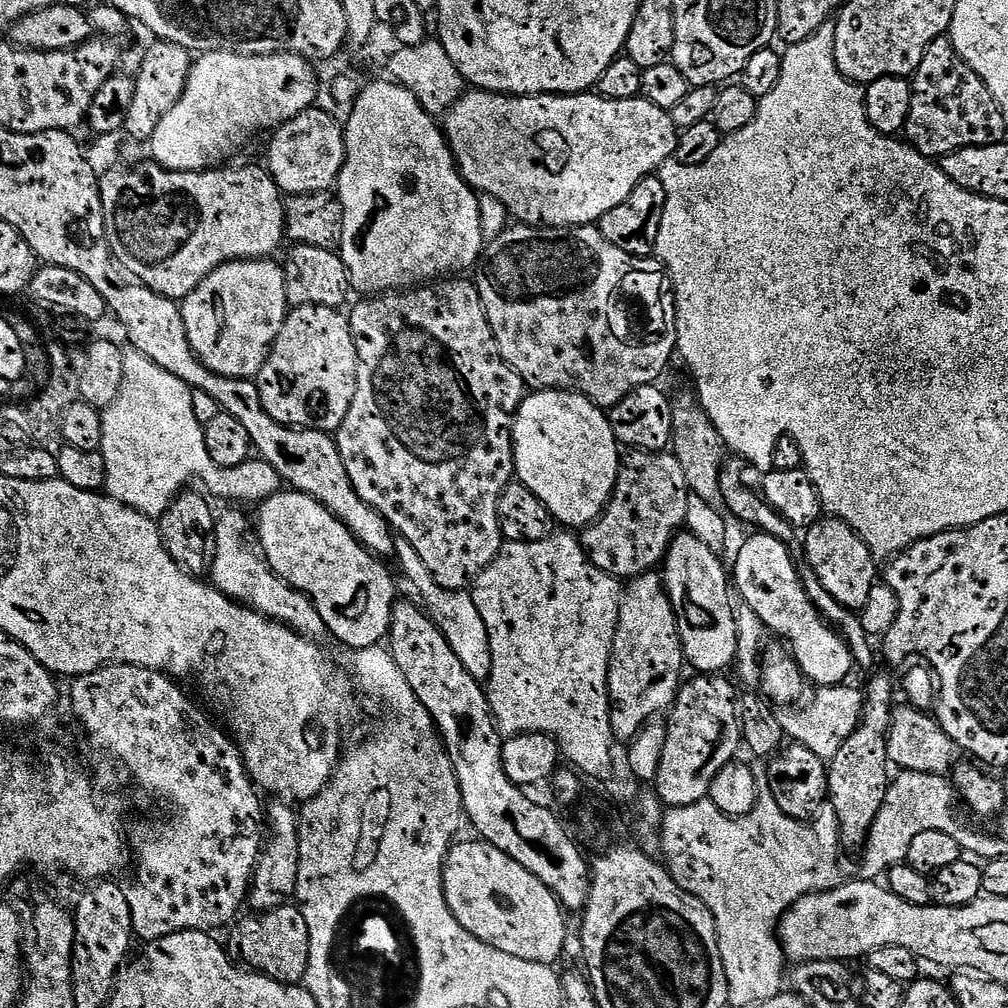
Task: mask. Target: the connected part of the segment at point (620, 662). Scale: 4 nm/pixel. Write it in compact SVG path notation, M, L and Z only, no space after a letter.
M653 570L645 574L645 576L637 576L623 589L622 599L620 602L620 617L618 618L618 626L614 634L614 642L612 643L612 661L610 662L610 670L608 671L608 699L612 706L612 734L617 741L625 740L631 742L636 739L641 731L651 721L655 721L660 716L659 712L667 713L675 704L677 696L680 694L682 687L682 679L680 675L686 669L686 661L684 659L684 642L682 633L678 625L676 625L676 611L672 608L672 599L668 597L668 589L664 587L664 577L659 571Z

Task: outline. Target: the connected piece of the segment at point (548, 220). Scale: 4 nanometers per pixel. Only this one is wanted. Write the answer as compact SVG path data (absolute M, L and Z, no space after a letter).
M468 90L456 101L446 114L446 135L452 154L456 158L456 167L466 183L477 193L498 198L509 217L516 216L521 225L543 226L545 228L575 228L595 225L607 212L614 210L648 176L659 173L661 166L676 154L678 129L672 121L672 113L667 108L659 108L643 98L629 98L624 101L608 100L599 94L553 94L551 96L506 96L498 92Z

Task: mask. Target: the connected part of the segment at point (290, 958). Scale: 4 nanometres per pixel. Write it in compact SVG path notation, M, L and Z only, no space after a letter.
M286 903L280 908L259 913L255 919L253 924L237 923L231 929L232 937L226 940L228 955L243 967L269 976L271 980L299 985L311 966L309 927L299 907Z

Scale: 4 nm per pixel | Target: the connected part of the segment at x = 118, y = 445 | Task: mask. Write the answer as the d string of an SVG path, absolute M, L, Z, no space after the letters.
M132 350L125 355L122 390L115 402L102 412L104 418L102 451L108 474L107 495L138 510L144 516L160 518L175 502L176 497L191 485L188 484L191 480L201 480L212 491L213 499L254 504L263 503L283 489L284 483L277 470L259 457L251 457L239 466L218 467L214 458L210 458L210 450L206 450L204 425L195 417L192 391L186 382L158 366L146 354Z

